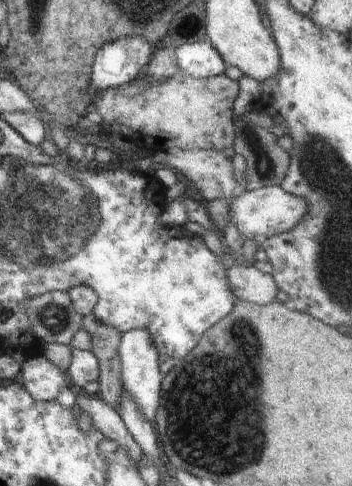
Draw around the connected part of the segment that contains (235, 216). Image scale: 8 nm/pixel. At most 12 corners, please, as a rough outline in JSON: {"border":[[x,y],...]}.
{"border":[[279,186],[241,189],[229,219],[246,240],[289,232],[306,200]]}

